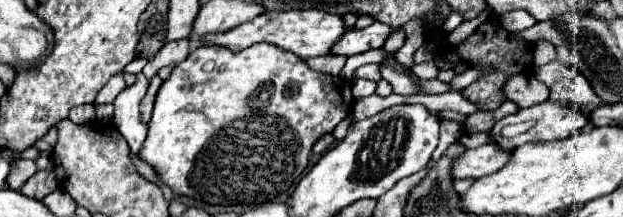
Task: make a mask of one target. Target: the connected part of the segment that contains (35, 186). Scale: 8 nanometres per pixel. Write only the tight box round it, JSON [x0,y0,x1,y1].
[20,171,58,199]

